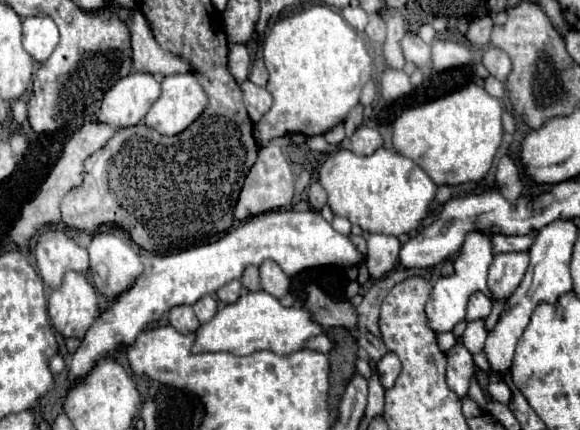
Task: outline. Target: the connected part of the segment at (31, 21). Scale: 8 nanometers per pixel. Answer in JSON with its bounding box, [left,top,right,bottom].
[23,17,59,63]

